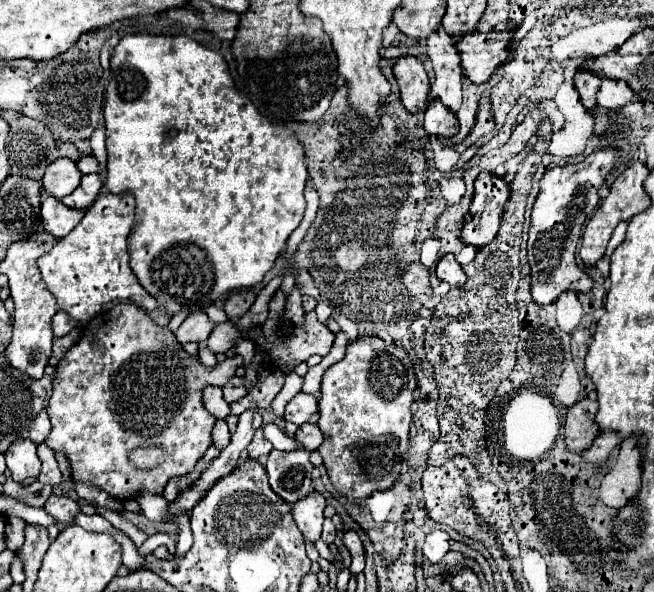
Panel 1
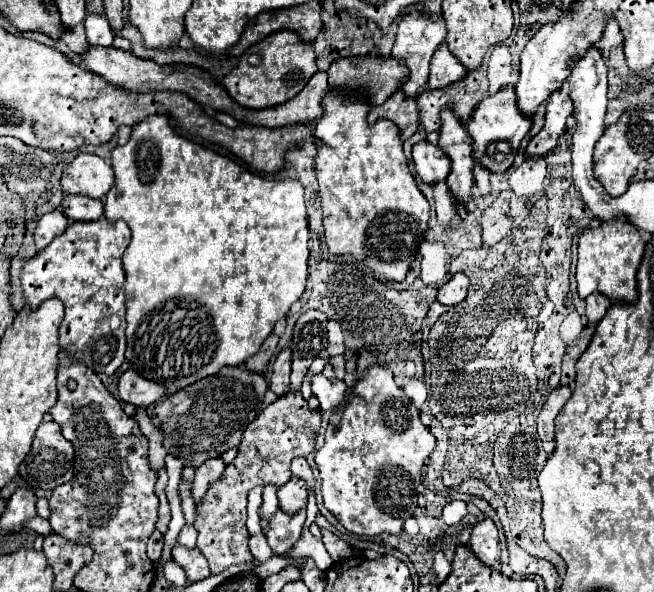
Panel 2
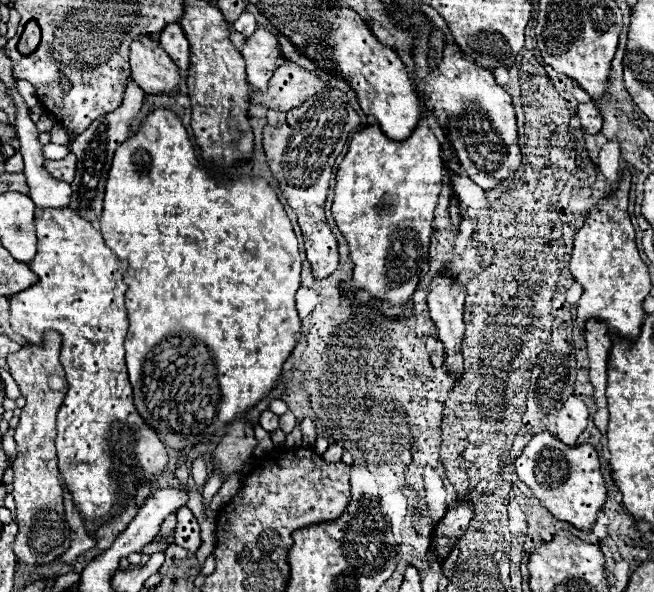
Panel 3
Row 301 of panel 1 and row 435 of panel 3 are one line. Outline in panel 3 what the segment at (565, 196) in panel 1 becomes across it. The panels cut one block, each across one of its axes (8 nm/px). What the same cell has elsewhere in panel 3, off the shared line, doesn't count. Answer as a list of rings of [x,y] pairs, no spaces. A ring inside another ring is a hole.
[[[542,430],[532,436],[524,452],[514,462],[520,480],[534,492],[544,508],[558,520],[570,522],[574,528],[588,532],[596,522],[596,512],[606,502],[606,486],[600,472],[600,460],[590,444],[568,446],[554,434]]]

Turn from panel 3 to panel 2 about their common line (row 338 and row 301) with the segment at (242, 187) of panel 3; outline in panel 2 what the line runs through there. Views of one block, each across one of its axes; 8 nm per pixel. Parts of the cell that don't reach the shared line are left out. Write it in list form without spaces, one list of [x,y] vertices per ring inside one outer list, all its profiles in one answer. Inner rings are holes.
[[[154,114],[144,118],[140,124],[132,126],[130,140],[124,146],[116,146],[112,150],[112,170],[116,176],[114,186],[105,195],[104,217],[110,222],[124,220],[132,230],[132,242],[126,248],[122,256],[122,264],[126,270],[126,360],[132,364],[132,368],[142,374],[148,380],[156,380],[158,384],[164,384],[168,392],[178,392],[184,386],[190,386],[206,376],[216,374],[224,366],[240,366],[246,362],[252,354],[256,354],[262,346],[262,342],[270,336],[276,320],[284,318],[290,310],[290,306],[302,296],[304,282],[306,282],[306,270],[308,270],[308,224],[306,224],[306,206],[304,206],[304,188],[300,180],[294,178],[282,178],[282,180],[268,180],[252,170],[246,170],[238,162],[212,152],[200,144],[194,144],[186,138],[182,138],[172,126],[166,114]]]

